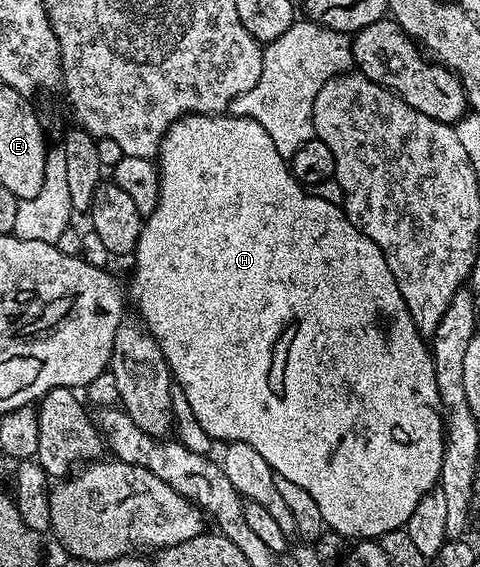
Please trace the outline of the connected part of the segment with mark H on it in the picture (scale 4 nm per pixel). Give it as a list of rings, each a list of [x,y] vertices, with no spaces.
[[[227,112],[222,114],[187,114],[183,118],[178,118],[167,129],[157,155],[157,201],[154,203],[153,209],[155,211],[151,215],[149,213],[146,215],[143,231],[138,244],[135,246],[133,255],[135,275],[131,278],[131,294],[135,297],[136,304],[139,305],[140,315],[138,314],[138,317],[147,327],[147,331],[159,341],[163,359],[170,366],[174,381],[178,385],[179,382],[183,385],[180,386],[181,392],[189,400],[189,406],[193,408],[193,414],[197,416],[197,422],[205,428],[207,435],[213,440],[219,441],[220,438],[220,443],[223,444],[244,442],[257,448],[257,452],[261,452],[261,456],[265,456],[265,460],[276,474],[285,476],[285,480],[293,480],[293,484],[301,484],[301,488],[305,488],[309,492],[309,496],[313,496],[313,500],[317,500],[317,508],[321,508],[324,527],[336,532],[344,539],[378,540],[385,532],[406,527],[418,502],[437,486],[439,480],[445,437],[443,429],[444,406],[437,390],[437,376],[433,366],[431,347],[425,341],[424,335],[420,334],[419,329],[415,327],[413,315],[409,312],[409,308],[401,296],[401,288],[397,288],[397,280],[393,280],[393,272],[389,272],[389,264],[385,260],[381,248],[377,248],[377,244],[373,244],[373,240],[369,240],[369,236],[365,236],[348,220],[347,212],[342,205],[335,205],[329,200],[323,200],[320,196],[311,194],[308,187],[304,186],[302,182],[298,182],[294,172],[291,171],[288,159],[283,158],[281,152],[277,152],[277,144],[273,144],[273,136],[269,136],[269,132],[265,132],[265,128],[257,120],[246,118],[241,114]]]

